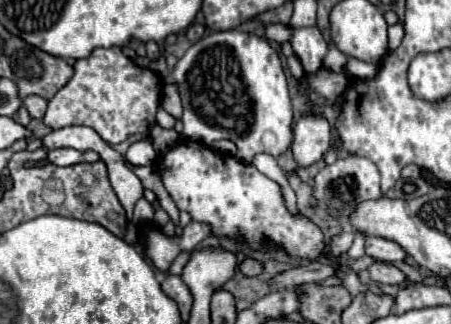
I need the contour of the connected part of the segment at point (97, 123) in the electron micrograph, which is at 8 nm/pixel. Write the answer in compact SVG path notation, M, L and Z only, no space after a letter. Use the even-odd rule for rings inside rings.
M121 47L95 49L87 59L75 63L75 73L53 99L49 99L43 123L49 129L61 129L69 125L87 125L95 129L103 141L117 145L129 135L147 135L155 125L155 113L161 99L161 79L147 67L133 63Z

